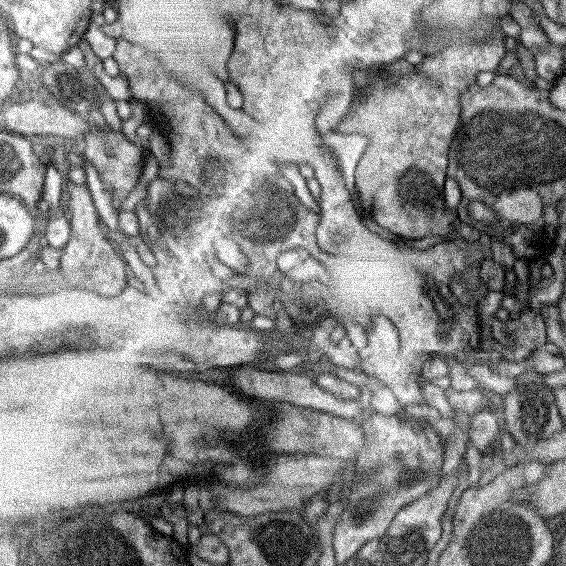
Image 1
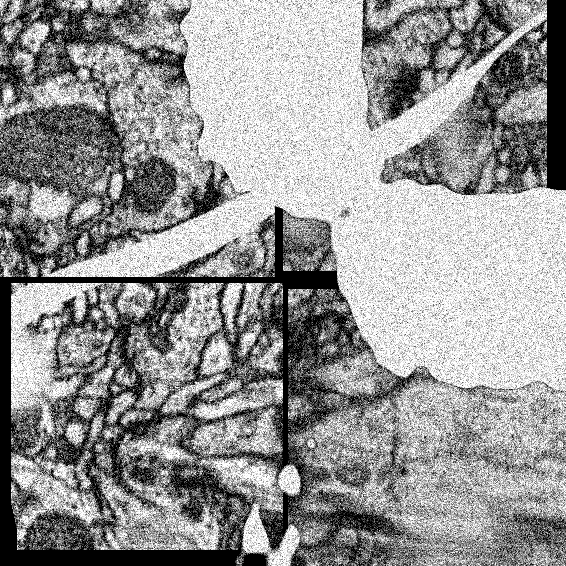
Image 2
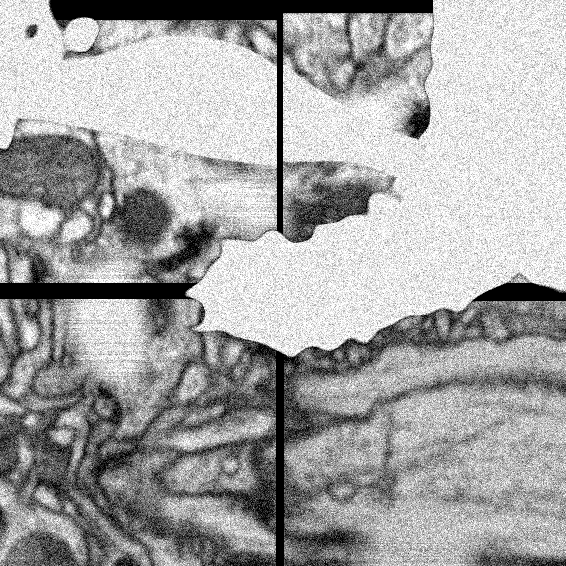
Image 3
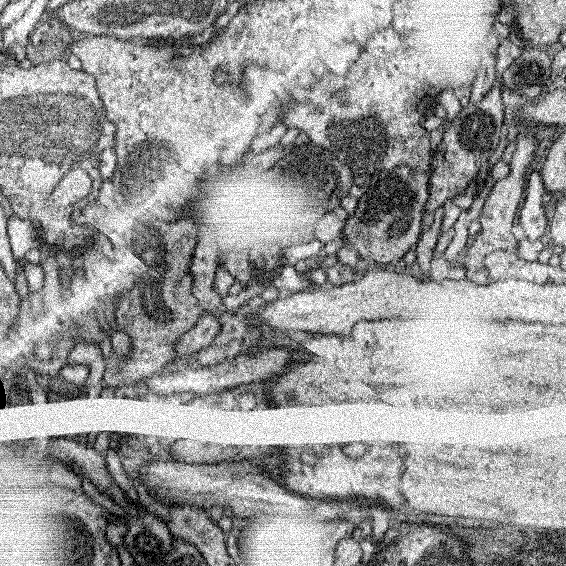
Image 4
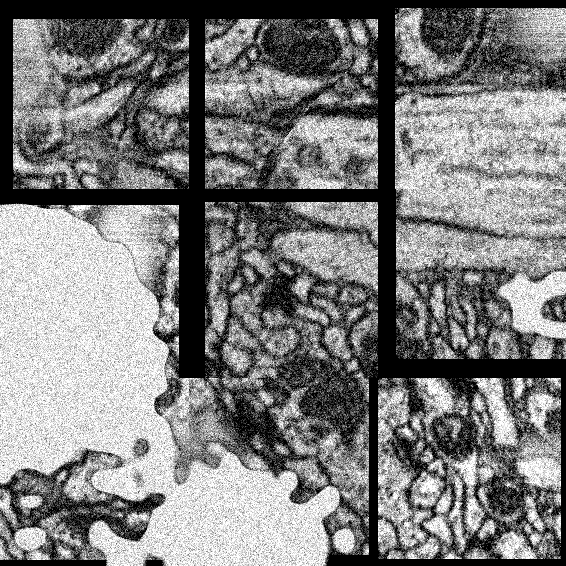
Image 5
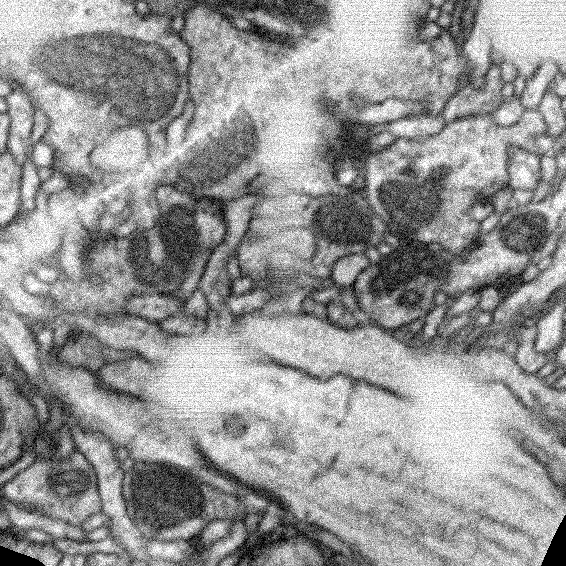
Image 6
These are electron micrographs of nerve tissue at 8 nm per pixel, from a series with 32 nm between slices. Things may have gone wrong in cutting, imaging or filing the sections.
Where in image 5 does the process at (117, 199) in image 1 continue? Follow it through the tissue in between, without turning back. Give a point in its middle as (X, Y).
(443, 402)

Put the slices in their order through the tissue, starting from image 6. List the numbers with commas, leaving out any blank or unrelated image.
6, 5, 4, 3, 2, 1

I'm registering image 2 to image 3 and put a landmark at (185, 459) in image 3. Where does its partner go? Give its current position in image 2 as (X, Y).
(202, 427)

